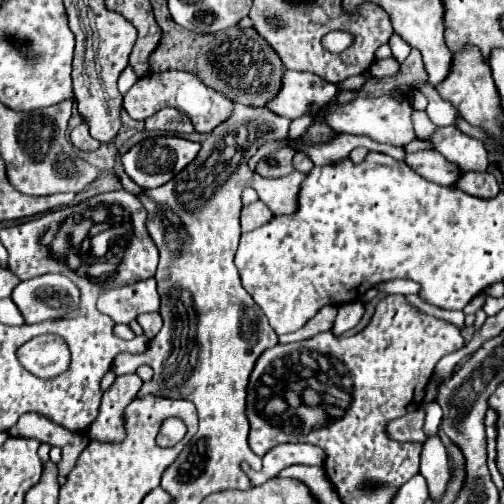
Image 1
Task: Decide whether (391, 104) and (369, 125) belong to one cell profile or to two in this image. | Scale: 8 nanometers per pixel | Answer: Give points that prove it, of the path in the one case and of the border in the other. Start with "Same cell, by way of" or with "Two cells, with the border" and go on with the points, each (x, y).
Same cell, by way of (371, 120)

